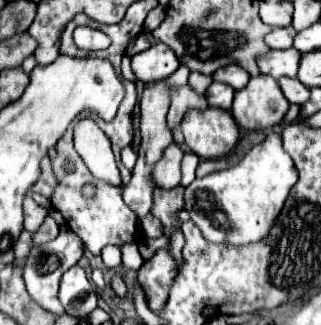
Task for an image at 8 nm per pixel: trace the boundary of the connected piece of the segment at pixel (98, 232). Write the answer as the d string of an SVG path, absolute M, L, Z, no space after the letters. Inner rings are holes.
M68 127L66 135L58 141L56 151L58 151L58 157L52 161L52 169L54 169L56 177L58 177L58 187L56 187L50 203L52 203L54 209L58 209L62 213L62 217L68 223L68 227L72 227L72 231L84 241L86 249L90 253L94 253L94 255L100 255L100 251L106 245L124 245L124 243L130 243L130 241L138 239L138 217L122 201L120 187L114 187L114 185L110 185L106 181L100 181L100 179L94 179L90 175L88 167L84 165L84 161L80 159L80 155L74 149L72 127ZM68 163L72 165L70 173L64 171L64 167ZM86 183L90 183L90 185L96 187L96 191L94 191L94 195L90 199L82 195L82 187Z

